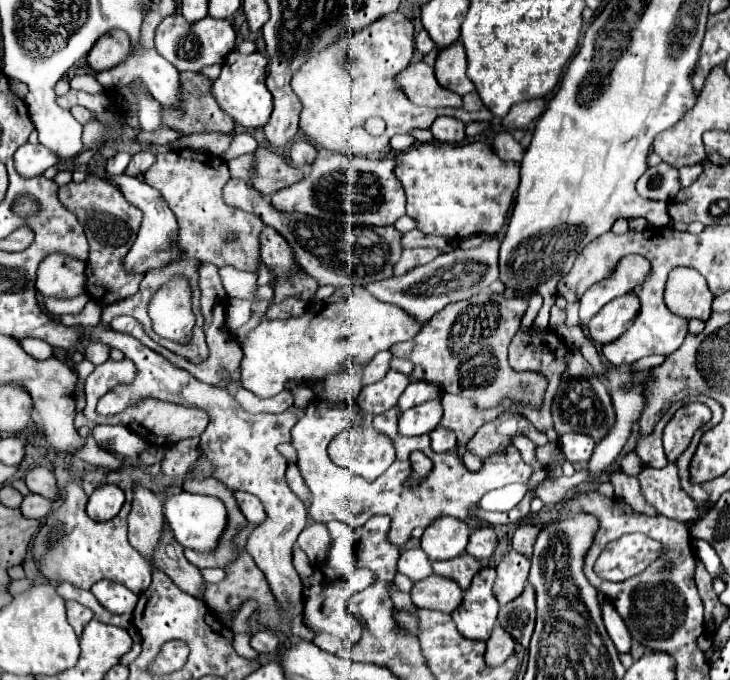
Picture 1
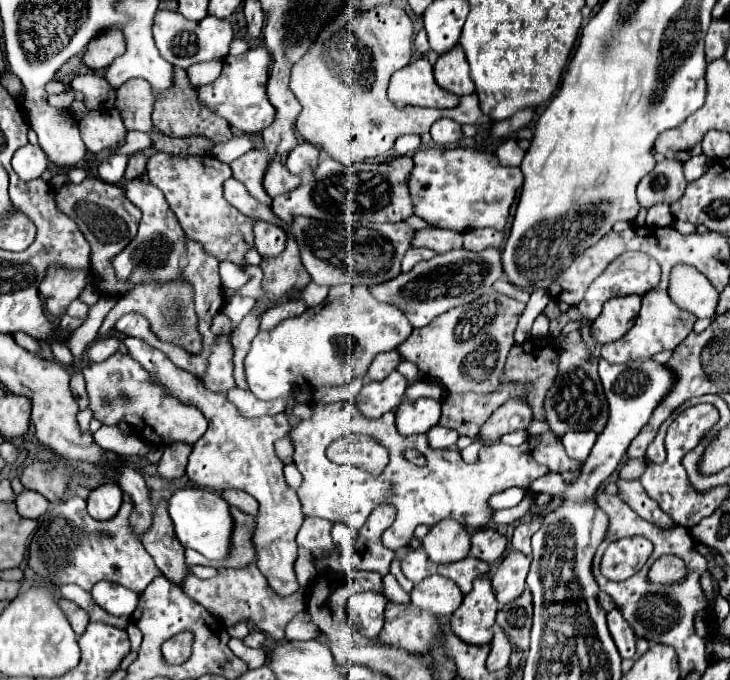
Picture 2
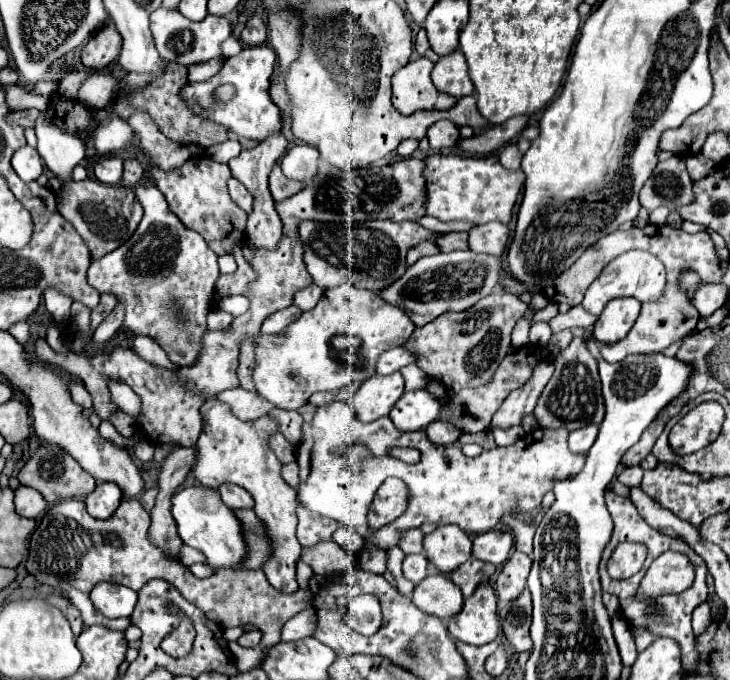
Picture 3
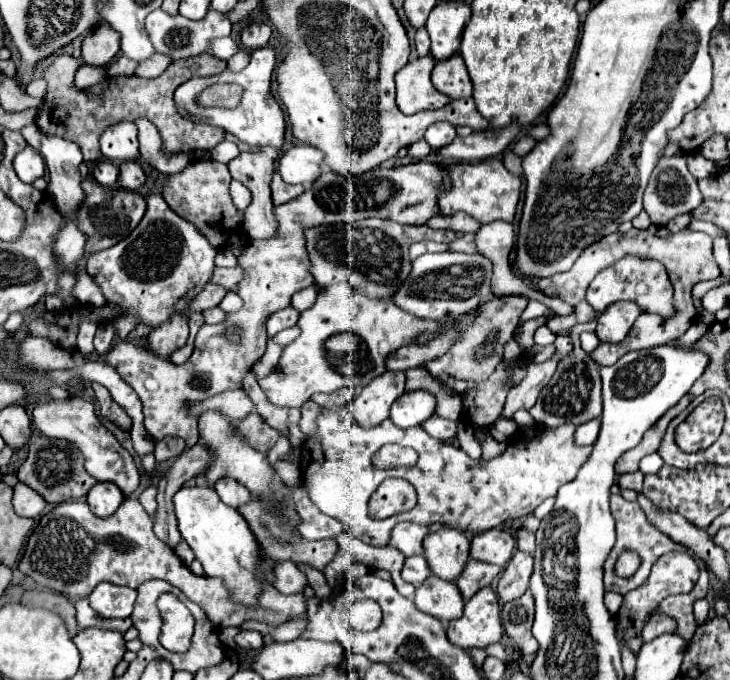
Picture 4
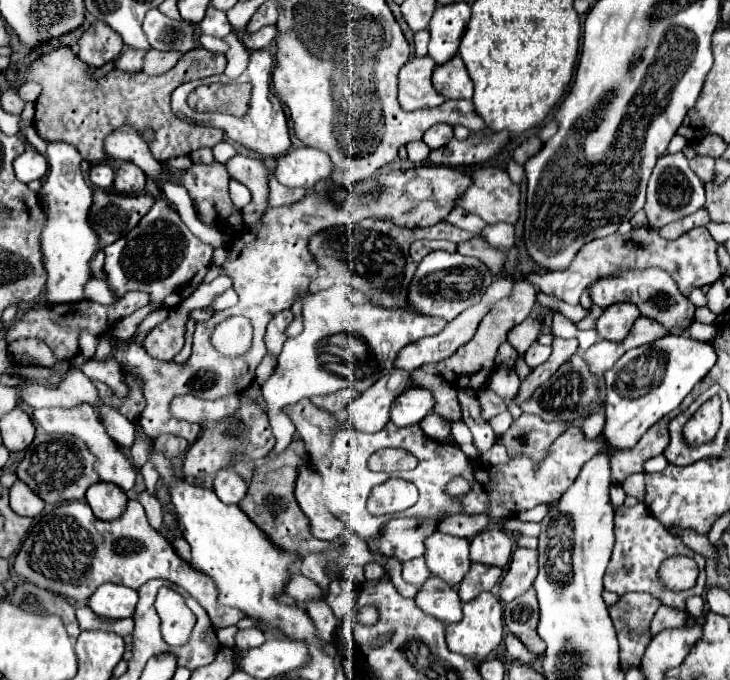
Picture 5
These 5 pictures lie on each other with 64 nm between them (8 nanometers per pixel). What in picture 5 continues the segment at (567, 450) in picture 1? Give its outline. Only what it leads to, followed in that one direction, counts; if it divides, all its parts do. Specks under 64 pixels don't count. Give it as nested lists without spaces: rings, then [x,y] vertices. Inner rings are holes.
[[[600,410],[600,412],[584,418],[580,422],[580,428],[584,430],[584,436],[586,438],[598,438],[600,432],[602,432],[602,428],[604,428],[604,412]]]

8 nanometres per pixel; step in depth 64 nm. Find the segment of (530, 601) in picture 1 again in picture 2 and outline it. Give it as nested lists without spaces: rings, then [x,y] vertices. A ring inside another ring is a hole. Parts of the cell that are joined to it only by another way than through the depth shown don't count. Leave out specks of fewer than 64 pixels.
[[[526,588],[520,598],[504,604],[498,610],[498,626],[516,642],[518,648],[528,650],[530,628],[532,628],[532,594]]]

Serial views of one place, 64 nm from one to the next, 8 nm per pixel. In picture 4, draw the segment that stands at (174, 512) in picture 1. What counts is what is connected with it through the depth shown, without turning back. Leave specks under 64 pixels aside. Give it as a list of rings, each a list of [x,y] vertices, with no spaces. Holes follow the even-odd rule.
[[[184,486],[174,494],[174,508],[180,534],[190,544],[196,558],[202,562],[204,572],[208,576],[224,578],[224,584],[230,586],[232,600],[242,602],[246,606],[256,606],[256,600],[260,596],[260,584],[254,580],[254,574],[268,574],[268,566],[260,560],[258,544],[246,520],[234,508],[226,506],[214,488]]]

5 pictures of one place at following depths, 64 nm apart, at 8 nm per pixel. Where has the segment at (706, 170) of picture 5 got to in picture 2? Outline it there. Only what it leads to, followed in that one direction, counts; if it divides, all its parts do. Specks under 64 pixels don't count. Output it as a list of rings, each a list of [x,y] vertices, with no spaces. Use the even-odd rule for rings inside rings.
[[[704,154],[688,160],[688,164],[684,164],[684,178],[686,178],[686,182],[698,180],[708,170],[708,166],[710,166],[710,160]]]

